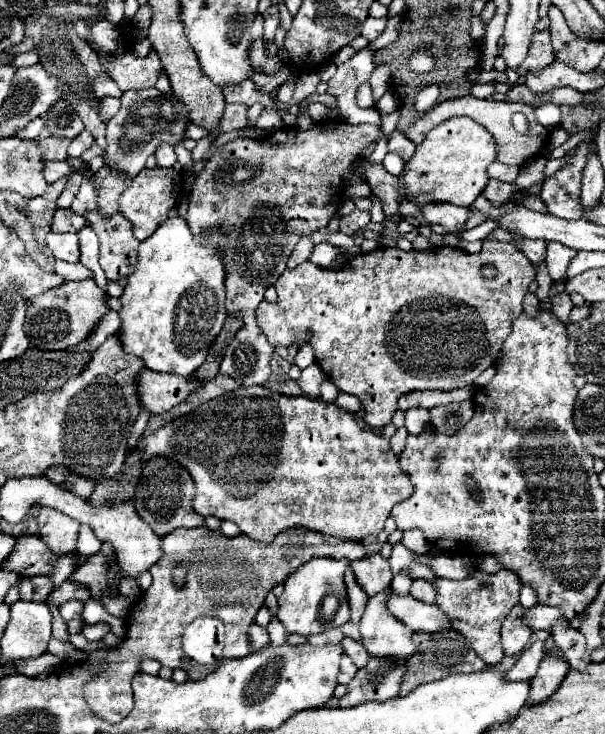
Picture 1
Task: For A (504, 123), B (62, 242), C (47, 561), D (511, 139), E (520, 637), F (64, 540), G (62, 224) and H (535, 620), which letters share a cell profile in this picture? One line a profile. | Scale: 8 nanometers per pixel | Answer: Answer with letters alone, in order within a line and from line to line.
A D
B
C
E
F
G
H

